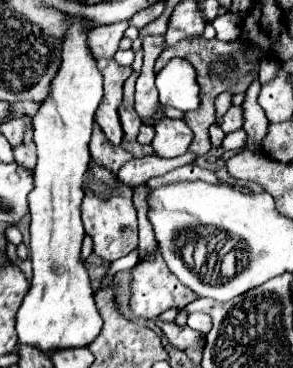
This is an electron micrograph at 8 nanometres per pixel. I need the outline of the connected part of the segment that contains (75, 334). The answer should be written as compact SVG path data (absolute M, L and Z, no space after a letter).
M72 16L74 24L66 34L62 48L62 66L52 82L52 92L42 102L38 114L34 116L34 142L38 146L38 164L34 168L34 188L28 194L30 204L30 260L34 268L32 284L28 294L22 300L22 306L16 314L16 332L18 332L18 352L23 344L40 348L42 352L66 350L66 348L84 348L88 346L102 330L102 316L94 302L94 290L86 266L82 262L80 246L84 238L84 228L80 220L80 202L82 202L82 184L88 170L90 152L88 142L92 134L94 112L102 100L102 74L96 68L94 58L86 46L86 32L82 30L84 18Z

